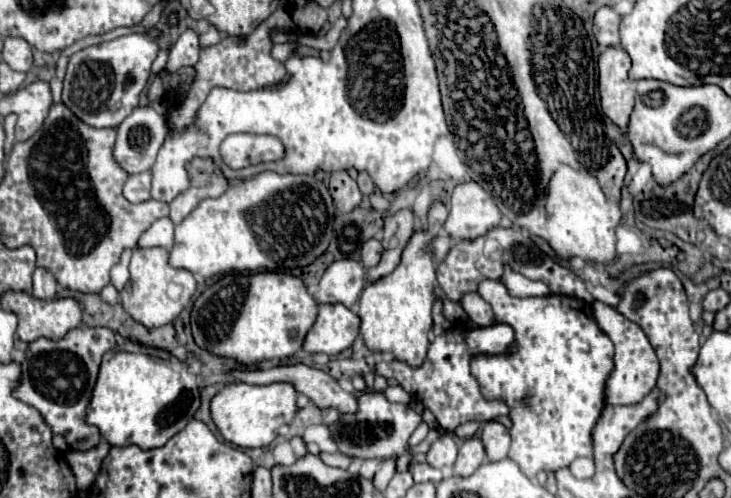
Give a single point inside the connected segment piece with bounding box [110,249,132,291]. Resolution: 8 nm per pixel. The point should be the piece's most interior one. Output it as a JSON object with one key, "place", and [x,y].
{"place":[119,275]}

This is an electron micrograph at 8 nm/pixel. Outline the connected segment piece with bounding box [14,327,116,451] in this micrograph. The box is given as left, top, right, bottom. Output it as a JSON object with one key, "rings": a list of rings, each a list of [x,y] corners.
{"rings":[[[76,327],[68,331],[60,341],[38,339],[28,345],[26,359],[22,363],[22,381],[14,395],[24,403],[36,407],[52,431],[66,437],[70,449],[86,451],[96,447],[102,439],[96,427],[86,425],[84,415],[98,377],[100,359],[114,345],[114,331],[108,331],[104,327]]]}

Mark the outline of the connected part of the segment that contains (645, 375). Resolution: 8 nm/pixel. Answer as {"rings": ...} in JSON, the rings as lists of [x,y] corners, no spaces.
{"rings":[[[594,301],[592,309],[594,309],[598,327],[612,339],[612,343],[616,347],[614,371],[606,383],[606,405],[640,403],[654,389],[656,379],[658,379],[658,369],[660,369],[644,331],[640,327],[636,327],[636,323],[632,323],[624,315],[620,315],[616,309],[612,309],[600,301]]]}

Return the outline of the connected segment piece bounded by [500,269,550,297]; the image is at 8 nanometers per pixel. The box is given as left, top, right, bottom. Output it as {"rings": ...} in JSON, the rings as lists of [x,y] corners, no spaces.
{"rings":[[[506,269],[504,275],[500,277],[500,281],[506,285],[508,293],[514,295],[514,297],[532,297],[532,295],[550,295],[548,291],[548,285],[546,283],[536,283],[532,279],[526,279],[524,275],[512,271],[512,269]]]}

